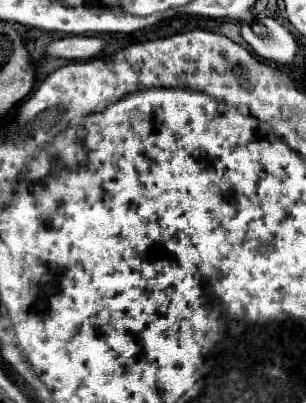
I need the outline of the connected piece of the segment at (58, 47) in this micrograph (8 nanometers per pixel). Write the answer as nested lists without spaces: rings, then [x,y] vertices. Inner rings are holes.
[[[64,37],[46,45],[46,53],[62,59],[90,59],[102,51],[104,43],[98,37]]]

